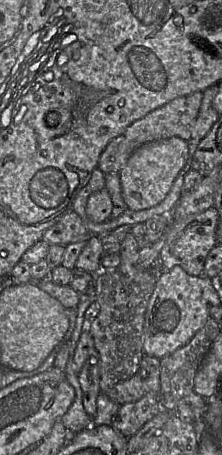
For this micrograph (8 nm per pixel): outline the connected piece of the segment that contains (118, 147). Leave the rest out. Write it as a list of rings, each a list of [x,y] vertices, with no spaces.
[[[201,91],[181,96],[136,120],[121,135],[115,137],[107,144],[99,157],[97,167],[103,173],[119,173],[132,153],[146,143],[171,137],[179,137],[185,141],[189,140],[199,114],[202,99],[203,92]]]

